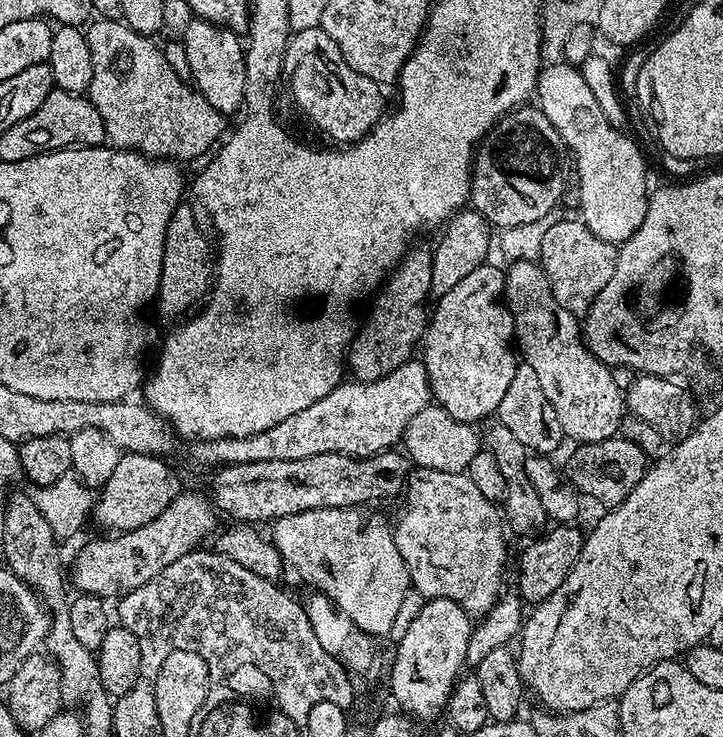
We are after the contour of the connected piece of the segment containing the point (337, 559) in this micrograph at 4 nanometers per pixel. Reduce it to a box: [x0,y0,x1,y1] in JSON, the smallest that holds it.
[270,507,410,637]

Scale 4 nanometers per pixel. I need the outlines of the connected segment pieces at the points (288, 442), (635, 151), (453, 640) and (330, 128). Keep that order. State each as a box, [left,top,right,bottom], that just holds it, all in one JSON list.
[[191,358,433,466],[534,64,650,246],[392,599,473,721],[283,27,386,145]]

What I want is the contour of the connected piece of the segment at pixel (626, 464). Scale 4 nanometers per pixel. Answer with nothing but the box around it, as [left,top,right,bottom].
[566,436,648,508]

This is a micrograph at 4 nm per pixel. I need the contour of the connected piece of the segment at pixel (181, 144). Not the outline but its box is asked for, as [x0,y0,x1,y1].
[86,18,225,162]

